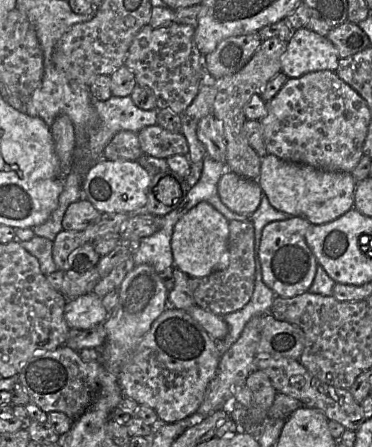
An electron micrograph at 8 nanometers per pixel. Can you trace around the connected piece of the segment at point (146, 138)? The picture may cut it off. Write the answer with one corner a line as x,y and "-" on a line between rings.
159,125
144,128
138,139
144,155
166,159
174,155
187,156
189,152
187,140
181,132
172,133

